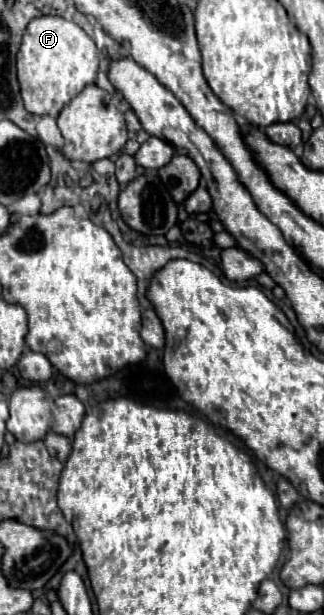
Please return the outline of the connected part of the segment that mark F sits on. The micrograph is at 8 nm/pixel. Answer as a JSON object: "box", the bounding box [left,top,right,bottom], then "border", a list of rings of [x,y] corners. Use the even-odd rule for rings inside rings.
{"box":[17,16,99,118],"border":[[[41,16],[29,22],[17,54],[17,78],[25,110],[57,118],[61,108],[87,84],[95,82],[99,68],[95,42],[75,24],[59,16]]]}

